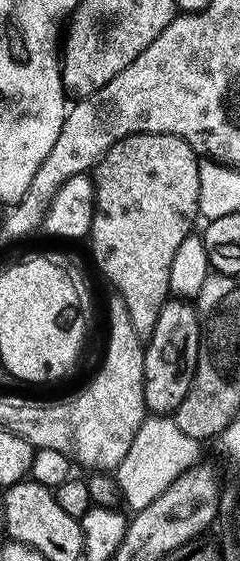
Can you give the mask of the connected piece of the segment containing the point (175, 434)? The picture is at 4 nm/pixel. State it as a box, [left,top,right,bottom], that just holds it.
[115,416,200,512]

